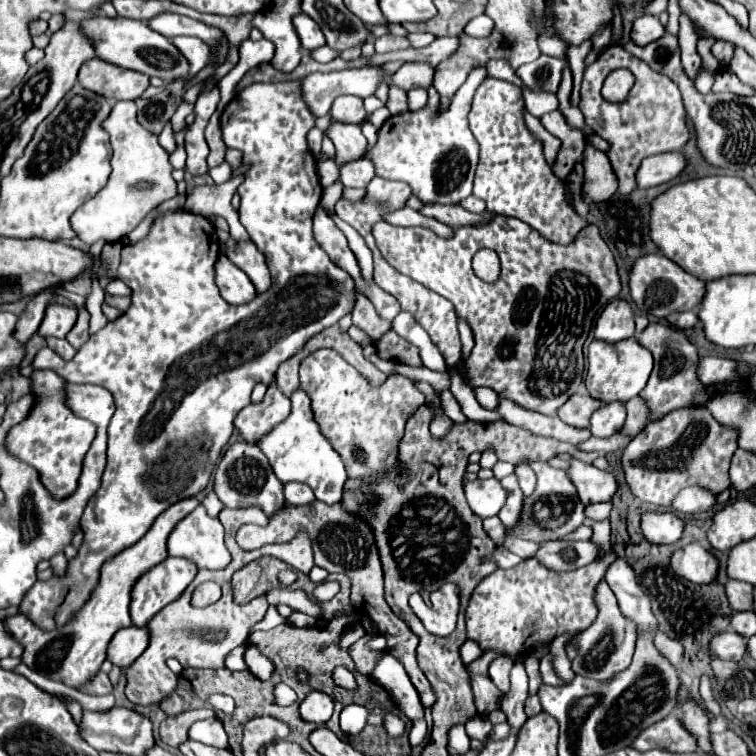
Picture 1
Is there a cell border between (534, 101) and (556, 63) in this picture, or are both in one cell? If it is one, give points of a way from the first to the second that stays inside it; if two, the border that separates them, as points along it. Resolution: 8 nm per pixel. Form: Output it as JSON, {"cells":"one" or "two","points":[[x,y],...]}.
{"cells":"two","points":[[523,85],[530,87],[534,92],[540,92],[540,90],[542,90],[542,92],[551,92],[552,94],[556,93]]}

